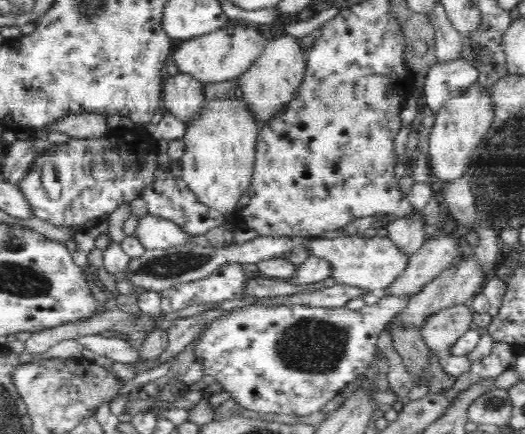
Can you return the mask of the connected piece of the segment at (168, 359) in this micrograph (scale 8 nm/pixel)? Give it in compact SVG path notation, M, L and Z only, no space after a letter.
M208 311L191 318L177 319L166 324L165 331L168 340L166 349L158 357L127 363L129 370L131 370L135 376L140 376L147 372L151 373L155 371L156 368L161 369L164 368L163 366L171 364L171 362L187 348L187 344L195 340L207 322L211 322L211 320L215 320L215 318L219 318L221 314L225 313L226 312Z

